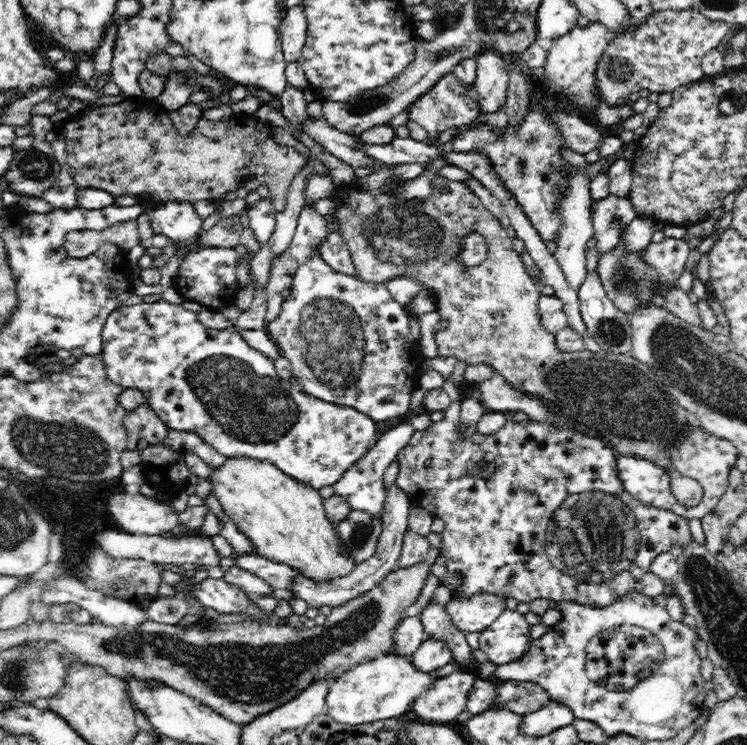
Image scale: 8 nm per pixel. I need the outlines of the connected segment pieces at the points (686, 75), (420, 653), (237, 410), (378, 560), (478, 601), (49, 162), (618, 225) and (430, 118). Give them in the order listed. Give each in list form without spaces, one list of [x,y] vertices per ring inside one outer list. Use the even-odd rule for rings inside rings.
[[[694,7],[686,10],[661,10],[650,13],[643,23],[620,31],[597,62],[596,76],[605,104],[624,104],[630,92],[652,90],[667,93],[703,79],[702,58],[728,34],[731,24],[710,19]]]
[[[432,638],[424,639],[409,659],[414,663],[415,668],[424,673],[433,673],[433,670],[441,669],[453,662],[450,649],[446,644]]]
[[[155,301],[153,303],[141,302],[131,306],[122,306],[108,316],[105,322],[105,328],[102,331],[101,358],[105,364],[106,374],[113,383],[123,386],[124,389],[138,389],[144,394],[145,402],[158,415],[158,418],[166,424],[170,430],[184,430],[184,432],[194,432],[198,434],[206,444],[213,446],[222,456],[226,455],[248,455],[250,458],[266,459],[276,463],[286,474],[292,475],[303,485],[311,486],[316,490],[323,486],[333,485],[340,480],[342,474],[350,469],[356,462],[360,461],[370,449],[374,448],[378,442],[378,426],[373,418],[362,411],[356,410],[350,406],[335,405],[330,402],[324,402],[316,397],[303,393],[299,387],[292,385],[288,379],[282,379],[274,369],[274,361],[264,357],[258,350],[250,346],[236,327],[227,327],[224,330],[206,328],[199,321],[199,316],[186,310],[179,304],[171,304],[167,301]]]
[[[395,484],[388,486],[388,488],[386,488],[383,514],[381,515],[383,529],[380,533],[377,546],[375,547],[376,552],[372,555],[372,558],[357,564],[354,570],[352,570],[352,573],[347,574],[347,576],[324,583],[316,583],[316,581],[310,578],[300,576],[300,578],[294,580],[290,591],[292,591],[294,596],[298,599],[306,601],[308,606],[320,608],[321,606],[342,606],[346,604],[346,602],[350,602],[350,600],[362,596],[364,592],[368,592],[368,590],[380,586],[382,580],[388,576],[388,573],[397,568],[397,561],[402,552],[404,531],[409,528],[408,515],[413,505],[406,491],[400,490],[400,487]]]
[[[476,594],[464,599],[452,598],[445,606],[454,626],[467,633],[482,634],[490,627],[503,610],[506,610],[506,599],[494,594]]]
[[[33,115],[29,124],[31,124],[31,135],[34,142],[32,142],[30,148],[20,150],[14,154],[14,158],[10,161],[8,170],[3,174],[3,177],[7,180],[9,190],[14,194],[36,197],[54,186],[60,172],[60,165],[54,157],[51,145],[45,139],[46,134],[50,131],[50,117]]]
[[[612,193],[596,203],[591,202],[596,246],[589,248],[587,253],[588,272],[597,267],[600,253],[612,250],[619,243],[622,230],[638,216],[630,199],[614,197]]]
[[[452,73],[445,76],[440,83],[426,97],[422,97],[416,105],[410,106],[408,116],[418,125],[423,126],[428,131],[430,138],[426,143],[436,143],[440,134],[452,126],[456,128],[462,125],[470,125],[482,114],[478,102],[474,102],[468,97],[468,89],[464,83],[458,80],[457,76]]]

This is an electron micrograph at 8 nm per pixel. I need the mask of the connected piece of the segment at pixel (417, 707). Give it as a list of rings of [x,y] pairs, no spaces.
[[[464,670],[454,671],[445,677],[438,677],[431,686],[414,702],[411,714],[418,714],[420,721],[431,722],[432,724],[451,725],[456,716],[466,710],[469,694],[474,687],[474,681],[478,678],[475,672]]]

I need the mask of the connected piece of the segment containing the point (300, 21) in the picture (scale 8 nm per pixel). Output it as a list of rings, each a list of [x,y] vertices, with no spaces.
[[[301,4],[288,9],[279,31],[285,61],[298,61],[307,35],[307,18]]]

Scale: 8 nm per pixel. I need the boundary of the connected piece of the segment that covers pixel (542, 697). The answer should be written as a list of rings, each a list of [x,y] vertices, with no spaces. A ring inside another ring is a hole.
[[[504,681],[497,688],[495,706],[524,716],[548,704],[551,697],[535,682]]]

